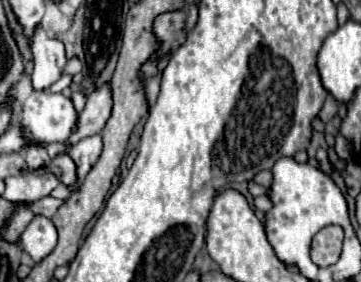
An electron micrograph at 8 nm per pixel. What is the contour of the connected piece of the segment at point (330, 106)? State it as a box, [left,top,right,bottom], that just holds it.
[319,95,337,121]

